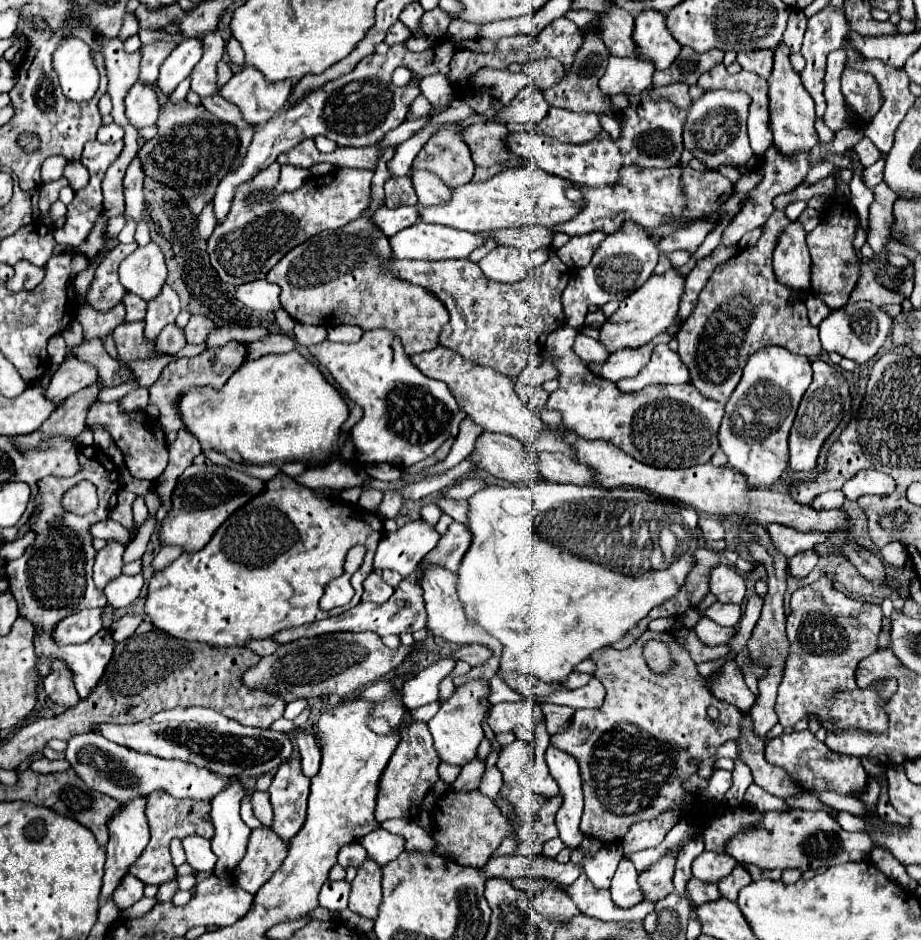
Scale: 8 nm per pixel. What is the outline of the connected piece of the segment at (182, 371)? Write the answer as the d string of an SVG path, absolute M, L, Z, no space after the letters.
M229 341L227 345L223 347L215 347L215 349L207 349L203 351L201 355L197 357L185 357L185 359L177 359L177 361L171 361L161 377L149 387L149 393L151 393L151 403L157 405L159 409L159 423L163 427L165 433L169 431L179 431L183 427L179 415L177 415L177 409L175 409L175 403L179 399L179 395L189 389L191 385L213 385L213 387L221 387L233 373L235 369L239 369L243 363L245 363L245 355L247 355L247 349L243 343L237 343L237 341Z

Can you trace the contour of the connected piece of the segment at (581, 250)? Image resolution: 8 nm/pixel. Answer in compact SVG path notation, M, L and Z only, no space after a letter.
M601 231L595 233L587 233L587 235L575 235L569 239L567 245L563 245L557 255L561 261L565 261L565 265L569 265L571 269L579 269L589 265L589 257L593 257L593 253L597 251L597 245L601 245L601 241L607 235Z

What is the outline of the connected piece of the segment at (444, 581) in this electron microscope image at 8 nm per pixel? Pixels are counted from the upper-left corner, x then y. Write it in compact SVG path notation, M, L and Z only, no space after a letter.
M429 567L423 571L423 579L421 579L421 587L425 591L425 605L427 605L427 629L433 633L433 635L439 635L443 637L445 641L451 641L451 643L459 643L459 645L471 645L471 643L479 643L479 645L485 645L485 647L493 647L493 655L489 661L485 661L483 665L479 667L473 667L463 679L457 677L455 679L455 685L465 685L465 681L475 681L475 679L483 679L483 681L491 681L495 675L497 675L497 669L499 669L499 659L501 659L501 651L503 651L503 645L493 639L491 635L487 633L481 633L479 629L471 627L467 617L463 615L463 605L457 597L457 577L447 571L447 569L441 569L441 567Z

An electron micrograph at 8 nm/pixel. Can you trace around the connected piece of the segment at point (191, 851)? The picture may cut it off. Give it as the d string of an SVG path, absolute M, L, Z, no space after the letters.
M191 835L183 839L183 849L187 853L187 863L199 871L199 873L211 873L213 865L217 863L217 857L211 853L209 841L199 837L199 835Z

